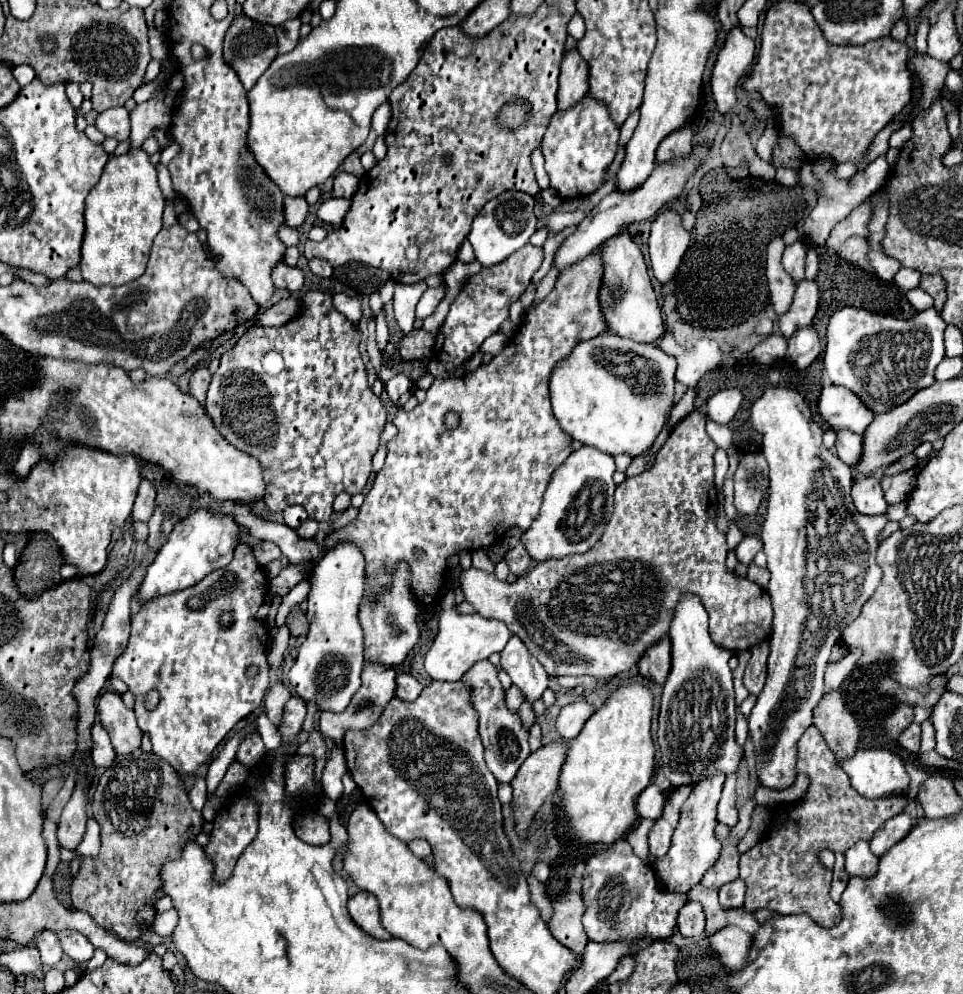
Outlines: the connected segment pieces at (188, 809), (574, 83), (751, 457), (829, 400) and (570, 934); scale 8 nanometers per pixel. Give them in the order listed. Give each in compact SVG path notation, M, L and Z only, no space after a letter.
M140 748L130 754L118 754L110 768L100 776L94 794L92 794L92 814L98 820L102 832L102 846L96 858L82 858L80 870L72 880L72 906L76 910L88 912L98 926L108 932L114 932L122 940L138 940L144 932L138 922L138 912L144 906L156 908L156 900L162 894L162 866L178 858L186 842L202 830L202 814L198 814L186 796L180 776L176 770L166 766L166 762L156 760L154 754L144 754Z
M576 48L568 50L560 64L560 88L558 88L558 110L574 106L588 92L588 66Z
M746 454L734 474L734 506L738 514L754 514L768 490L768 464L762 454Z
M834 384L820 390L818 414L832 430L854 430L854 434L864 434L866 426L874 418L848 388Z
M568 892L554 900L554 914L550 920L552 936L566 948L582 954L588 938L582 926L584 902L580 892Z

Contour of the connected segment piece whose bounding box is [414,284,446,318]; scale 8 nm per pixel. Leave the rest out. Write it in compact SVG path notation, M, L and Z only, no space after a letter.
M444 284L438 286L438 288L428 288L428 290L422 294L420 302L416 304L416 310L414 310L416 318L426 318L426 316L430 316L430 314L436 310L438 302L444 298L444 294L446 294L446 286L444 286Z

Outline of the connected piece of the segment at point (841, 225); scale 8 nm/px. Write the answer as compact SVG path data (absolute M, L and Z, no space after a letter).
M868 196L858 208L854 208L842 222L838 222L826 242L828 248L834 248L838 250L840 244L850 238L850 236L862 236L862 238L868 238L870 236L870 230L868 230L868 224L870 224L870 218L872 218L872 196Z

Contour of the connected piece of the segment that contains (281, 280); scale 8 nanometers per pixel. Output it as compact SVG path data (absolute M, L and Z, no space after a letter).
M280 262L274 266L272 282L276 288L284 288L288 292L298 292L304 284L304 274L300 268L292 268L292 266Z

